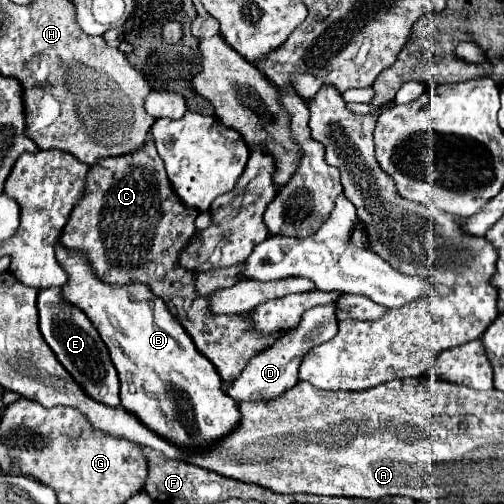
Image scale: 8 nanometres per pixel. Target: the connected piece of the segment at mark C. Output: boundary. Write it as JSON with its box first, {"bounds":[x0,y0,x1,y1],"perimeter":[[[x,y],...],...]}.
{"bounds":[61,140,281,382],"perimeter":[[[147,140],[139,150],[131,152],[131,154],[123,154],[119,158],[101,158],[95,166],[89,166],[83,198],[79,198],[79,202],[75,204],[69,224],[63,230],[61,242],[63,242],[63,246],[73,248],[73,250],[85,250],[91,258],[91,264],[93,264],[97,276],[105,282],[111,282],[111,284],[145,282],[167,304],[169,312],[179,320],[179,324],[185,328],[185,332],[193,338],[197,350],[213,362],[213,366],[217,368],[221,378],[225,382],[233,382],[241,374],[243,366],[247,366],[249,358],[253,358],[253,354],[271,346],[275,342],[275,338],[281,336],[281,332],[273,334],[273,336],[257,336],[251,332],[251,326],[247,324],[245,316],[243,318],[241,318],[241,314],[215,316],[209,312],[207,296],[211,292],[215,292],[217,288],[227,288],[227,286],[233,286],[237,280],[241,280],[239,278],[241,264],[227,268],[225,280],[209,280],[209,282],[195,282],[197,274],[191,270],[185,270],[177,264],[179,252],[183,250],[187,240],[197,232],[193,226],[193,220],[197,214],[199,212],[195,212],[193,208],[185,208],[183,202],[179,202],[179,198],[173,192],[171,182],[165,174],[163,160],[159,158],[159,154],[155,150],[155,142]]]}

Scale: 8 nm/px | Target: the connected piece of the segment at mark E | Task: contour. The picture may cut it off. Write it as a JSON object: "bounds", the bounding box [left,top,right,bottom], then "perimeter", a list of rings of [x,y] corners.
{"bounds":[37,288,119,406],"perimeter":[[[47,288],[47,290],[39,290],[37,296],[39,328],[45,342],[55,352],[57,360],[65,366],[65,370],[81,384],[81,388],[93,400],[103,402],[107,406],[119,406],[119,378],[103,340],[99,338],[91,320],[79,308],[63,302],[59,294],[61,294],[59,288]]]}

